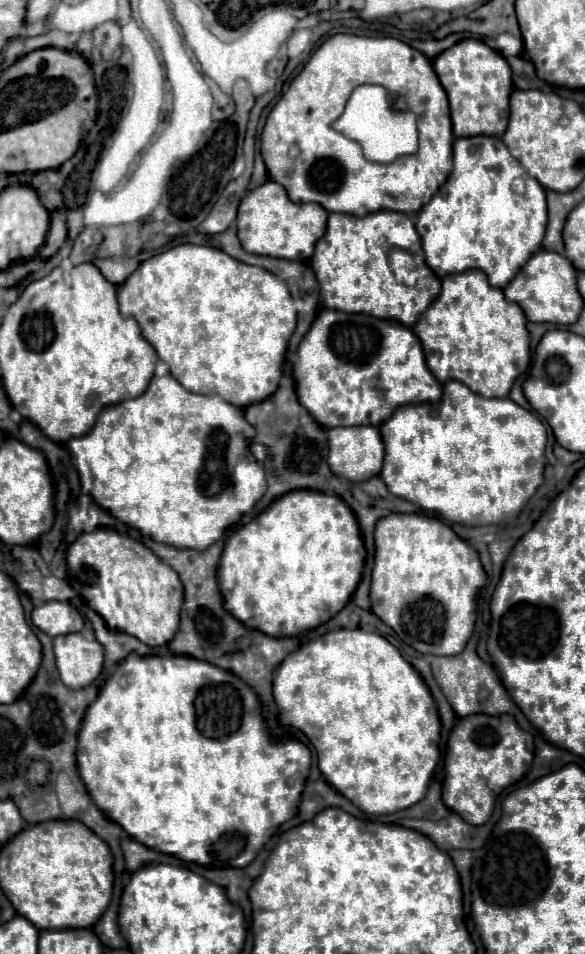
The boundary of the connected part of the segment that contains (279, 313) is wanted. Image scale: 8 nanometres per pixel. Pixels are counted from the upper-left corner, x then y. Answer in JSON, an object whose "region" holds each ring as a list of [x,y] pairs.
{"region":[[[180,244],[174,246],[162,254],[156,254],[152,258],[148,258],[146,262],[140,264],[140,268],[136,268],[136,272],[132,272],[132,276],[128,276],[128,280],[118,288],[118,304],[120,304],[120,312],[122,314],[130,314],[136,318],[138,326],[142,328],[142,336],[156,348],[156,354],[162,362],[168,364],[170,374],[190,392],[196,394],[218,394],[222,396],[226,402],[238,406],[238,408],[246,408],[248,404],[256,404],[266,400],[270,394],[274,394],[274,390],[278,388],[278,380],[282,376],[282,362],[284,362],[284,352],[288,346],[288,340],[296,328],[296,308],[292,302],[292,296],[288,292],[288,286],[274,274],[270,274],[268,270],[260,268],[260,266],[248,266],[244,262],[234,260],[232,256],[224,254],[222,250],[216,248],[208,248],[208,246],[194,246],[194,244]]]}

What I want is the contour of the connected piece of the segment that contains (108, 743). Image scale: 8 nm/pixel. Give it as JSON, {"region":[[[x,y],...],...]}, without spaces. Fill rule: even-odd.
{"region":[[[132,654],[120,666],[116,672],[106,680],[104,688],[100,690],[96,702],[88,706],[88,712],[84,716],[80,736],[78,736],[78,750],[76,750],[76,760],[78,760],[78,772],[82,782],[88,788],[88,794],[92,796],[94,804],[116,824],[120,824],[134,840],[140,844],[154,848],[164,854],[172,854],[184,862],[196,862],[204,866],[216,866],[216,868],[244,868],[250,864],[260,848],[270,840],[270,836],[276,832],[276,828],[296,816],[298,804],[300,804],[300,794],[304,788],[304,782],[310,772],[310,750],[300,744],[298,740],[288,740],[274,744],[270,742],[270,736],[266,734],[266,724],[262,716],[258,714],[260,702],[256,692],[242,682],[238,676],[232,672],[220,670],[204,660],[196,660],[190,656],[168,655],[168,656],[138,656]]]}

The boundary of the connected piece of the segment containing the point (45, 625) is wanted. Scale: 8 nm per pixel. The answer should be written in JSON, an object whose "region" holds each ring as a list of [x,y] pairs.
{"region":[[[46,602],[32,610],[32,624],[38,626],[48,636],[60,636],[70,632],[80,632],[84,620],[68,602]]]}

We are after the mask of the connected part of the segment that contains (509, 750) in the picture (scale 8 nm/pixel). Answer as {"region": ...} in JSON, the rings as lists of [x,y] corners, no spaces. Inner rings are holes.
{"region":[[[472,714],[460,718],[448,738],[442,800],[468,824],[480,826],[490,818],[494,810],[494,802],[500,796],[500,792],[510,784],[516,784],[528,772],[532,758],[534,758],[532,734],[524,732],[516,724],[514,716]]]}

